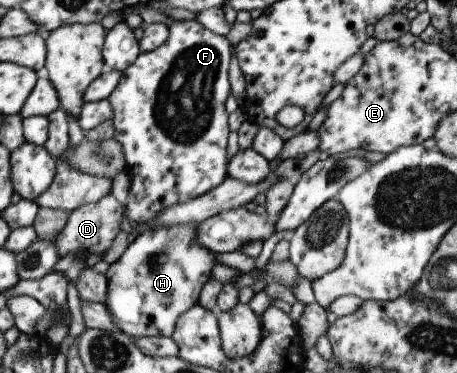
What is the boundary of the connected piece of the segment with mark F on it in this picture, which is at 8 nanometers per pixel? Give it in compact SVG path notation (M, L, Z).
M174 21L168 28L168 36L158 48L151 51L140 53L136 60L130 66L127 66L122 72L120 80L116 83L114 90L107 96L107 101L110 103L113 115L113 139L117 140L122 147L122 152L125 158L125 169L128 172L129 186L126 196L126 205L123 207L124 216L128 220L128 224L132 227L135 225L143 225L152 221L153 218L161 212L162 209L168 208L176 203L185 203L190 199L202 196L205 192L218 186L227 176L225 164L227 163L226 145L227 136L229 135L227 112L224 107L224 101L230 94L230 89L227 79L227 68L230 56L231 44L225 36L217 35L215 32L206 30L198 21Z

